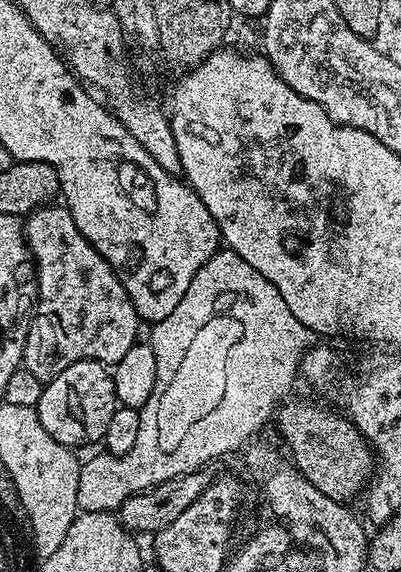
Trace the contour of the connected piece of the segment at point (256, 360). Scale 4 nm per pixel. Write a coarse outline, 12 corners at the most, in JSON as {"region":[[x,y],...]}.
{"region":[[227,247],[155,322],[157,379],[80,511],[247,446],[314,334]]}

